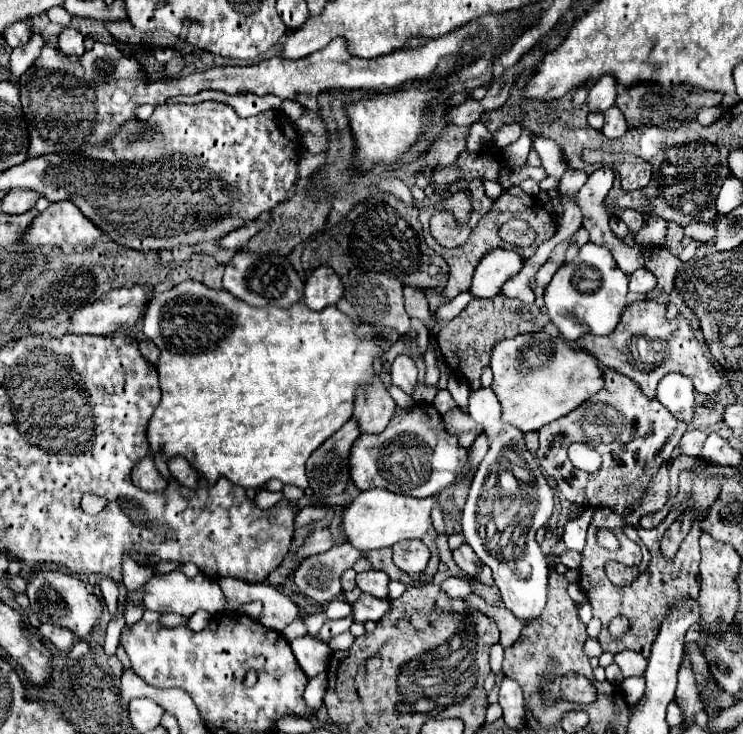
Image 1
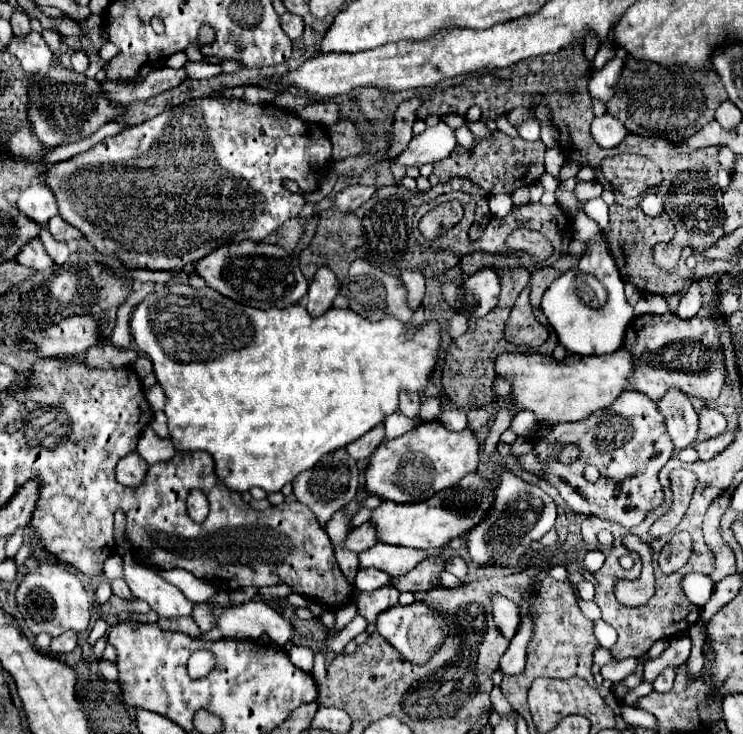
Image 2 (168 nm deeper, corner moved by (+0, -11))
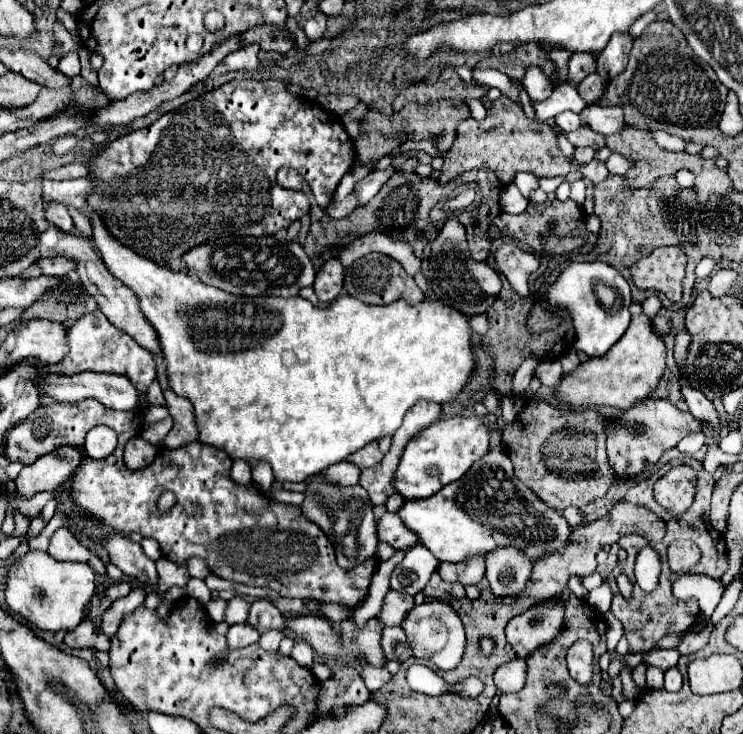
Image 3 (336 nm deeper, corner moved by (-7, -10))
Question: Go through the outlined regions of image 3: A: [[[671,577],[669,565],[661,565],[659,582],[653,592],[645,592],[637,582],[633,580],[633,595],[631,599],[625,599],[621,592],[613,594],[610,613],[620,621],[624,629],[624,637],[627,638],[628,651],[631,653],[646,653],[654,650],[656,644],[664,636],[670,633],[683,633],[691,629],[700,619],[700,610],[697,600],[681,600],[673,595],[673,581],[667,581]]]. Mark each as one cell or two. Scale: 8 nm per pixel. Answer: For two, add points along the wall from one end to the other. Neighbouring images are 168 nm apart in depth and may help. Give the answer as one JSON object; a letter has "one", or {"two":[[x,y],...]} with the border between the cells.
{"A":"one"}

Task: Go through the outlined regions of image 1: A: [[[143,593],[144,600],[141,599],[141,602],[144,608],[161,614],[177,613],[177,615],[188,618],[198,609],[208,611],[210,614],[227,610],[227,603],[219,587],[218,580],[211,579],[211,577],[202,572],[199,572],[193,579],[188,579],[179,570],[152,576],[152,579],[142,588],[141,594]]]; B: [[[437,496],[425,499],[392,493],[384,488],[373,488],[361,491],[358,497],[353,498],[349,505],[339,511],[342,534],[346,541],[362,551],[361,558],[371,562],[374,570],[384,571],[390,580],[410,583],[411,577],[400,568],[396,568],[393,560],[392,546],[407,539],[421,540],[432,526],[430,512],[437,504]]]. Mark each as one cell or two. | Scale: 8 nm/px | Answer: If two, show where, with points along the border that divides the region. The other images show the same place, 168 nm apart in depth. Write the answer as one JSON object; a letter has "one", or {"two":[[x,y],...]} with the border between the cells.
{"A":"one","B":{"two":[[390,548],[382,547],[363,552]]}}

